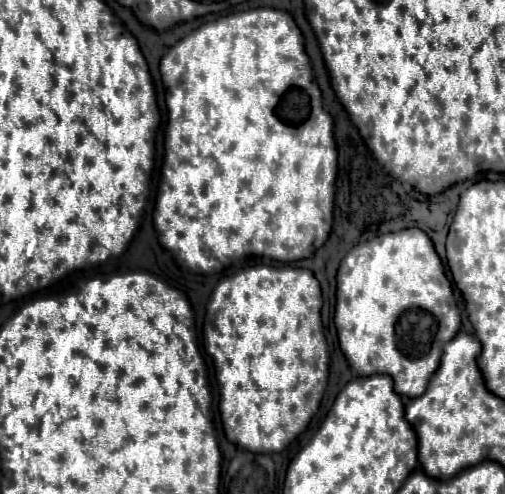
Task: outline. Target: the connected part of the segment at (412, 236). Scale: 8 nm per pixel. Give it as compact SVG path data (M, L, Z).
M402 229L352 247L338 269L334 323L340 347L358 375L388 373L394 379L396 393L408 397L422 395L428 379L440 365L442 347L460 329L458 301L432 239L422 229Z

